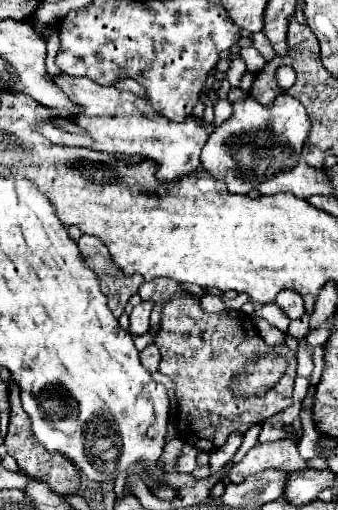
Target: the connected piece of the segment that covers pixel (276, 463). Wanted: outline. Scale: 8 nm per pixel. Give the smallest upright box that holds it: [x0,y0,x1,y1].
[230,440,308,484]

